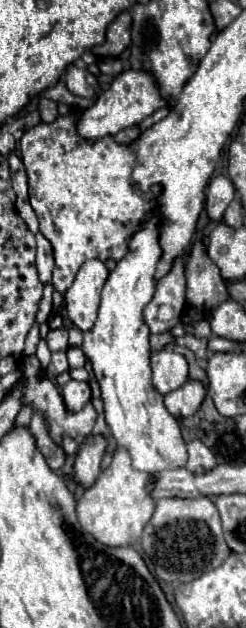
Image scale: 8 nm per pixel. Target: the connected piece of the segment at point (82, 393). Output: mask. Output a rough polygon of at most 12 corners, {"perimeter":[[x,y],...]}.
{"perimeter":[[69,380],[63,400],[69,412],[79,412],[91,400],[87,382]]}

